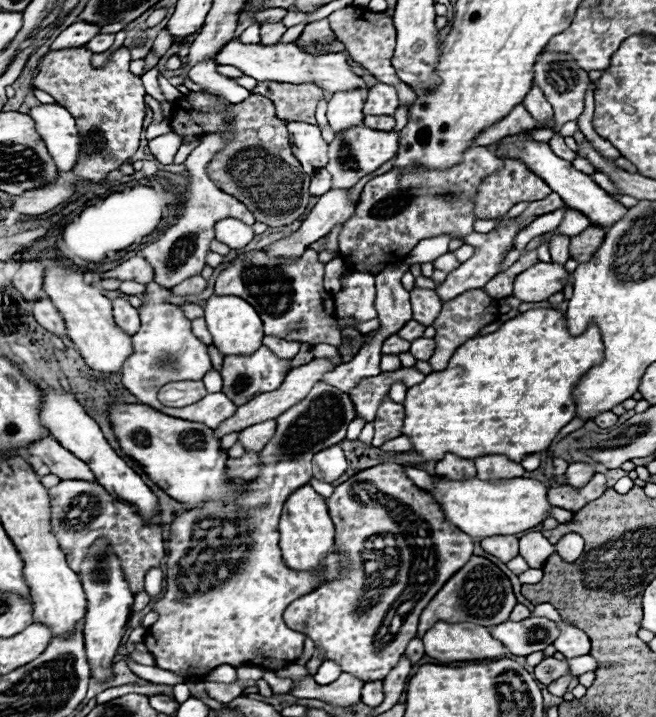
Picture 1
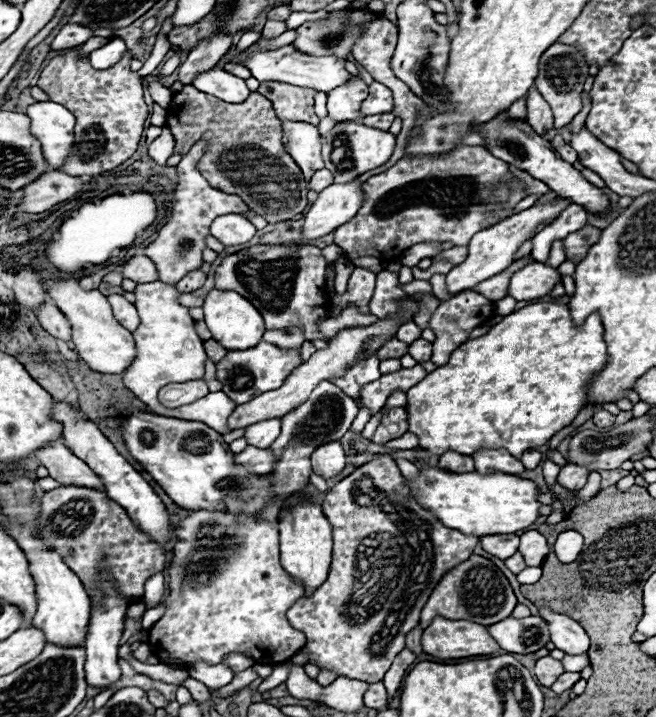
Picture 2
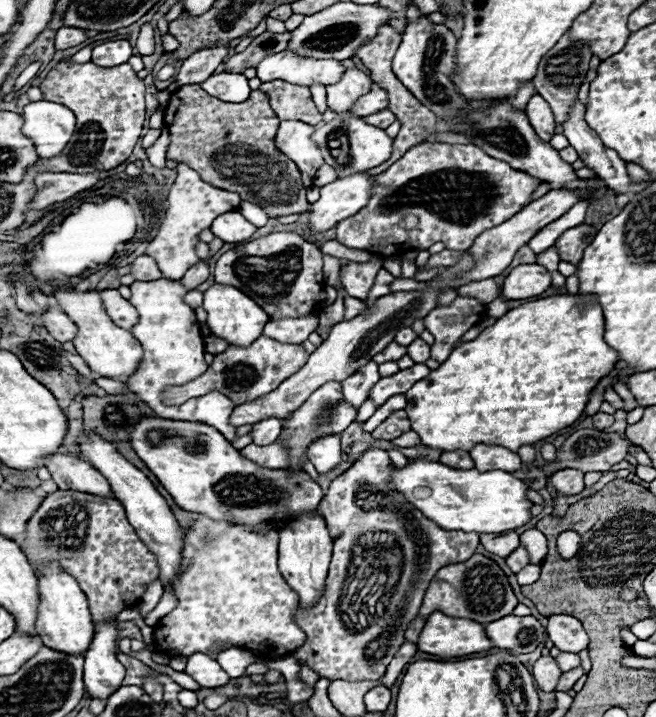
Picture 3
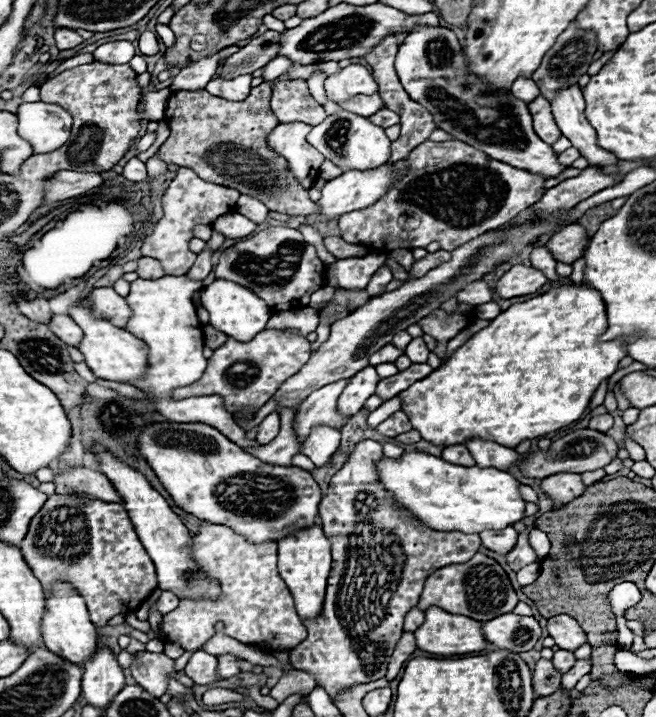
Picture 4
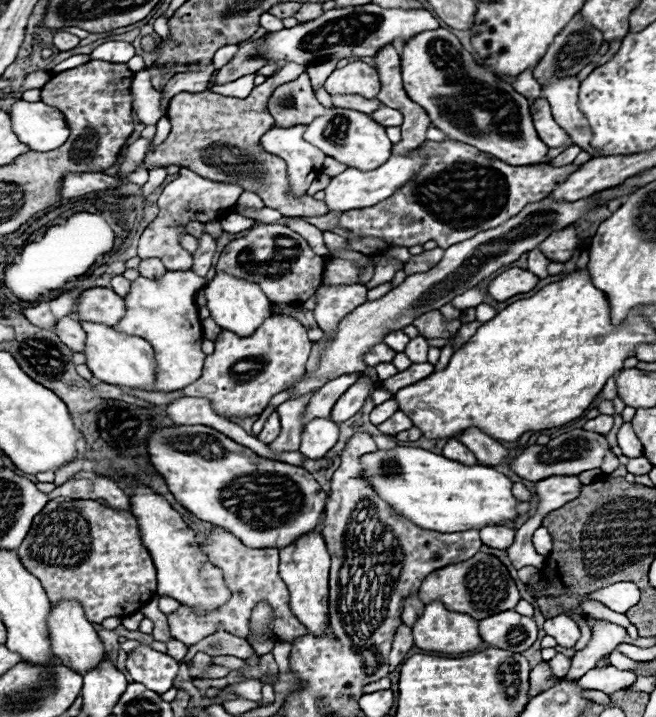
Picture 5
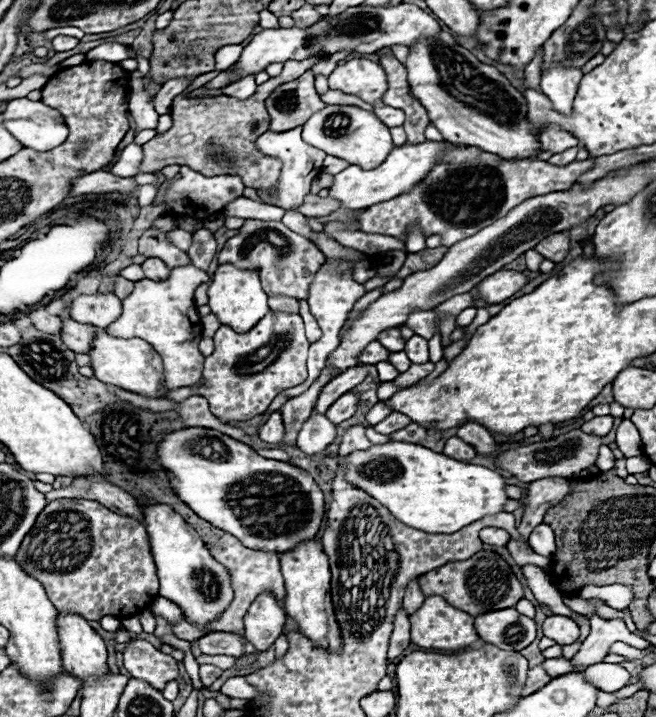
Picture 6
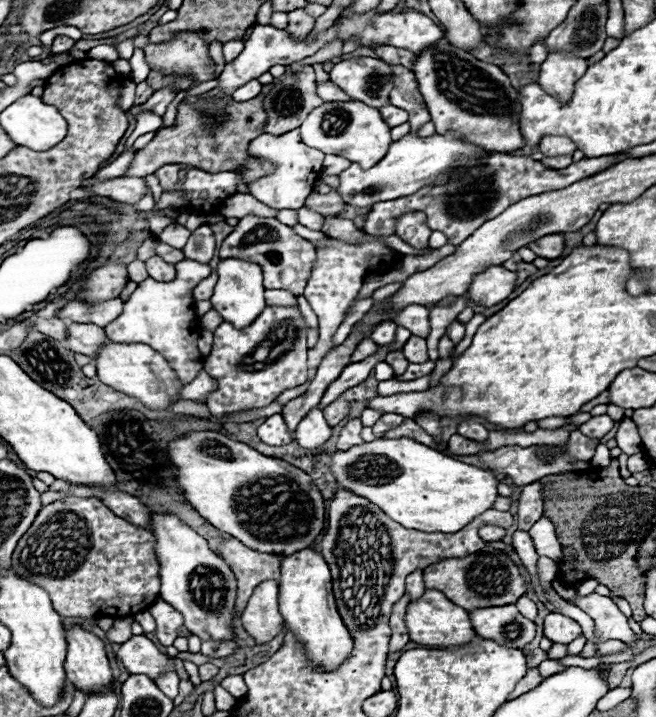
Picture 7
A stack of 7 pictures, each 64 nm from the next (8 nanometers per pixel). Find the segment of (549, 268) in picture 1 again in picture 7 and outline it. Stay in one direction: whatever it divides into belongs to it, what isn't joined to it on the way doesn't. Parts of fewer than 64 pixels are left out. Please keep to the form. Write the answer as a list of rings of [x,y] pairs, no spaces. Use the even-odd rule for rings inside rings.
[[[490,266],[484,272],[474,274],[466,296],[474,304],[480,306],[494,306],[502,300],[506,300],[516,284],[516,274],[502,268],[502,266]]]

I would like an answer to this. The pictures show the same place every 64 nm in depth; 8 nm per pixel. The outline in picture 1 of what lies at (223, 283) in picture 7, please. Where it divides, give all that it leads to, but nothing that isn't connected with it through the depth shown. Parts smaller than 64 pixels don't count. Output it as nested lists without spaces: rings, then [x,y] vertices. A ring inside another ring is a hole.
[[[212,294],[204,306],[204,318],[206,318],[208,330],[214,338],[214,346],[226,356],[230,356],[230,352],[254,352],[254,348],[258,348],[258,344],[262,344],[264,332],[262,332],[260,316],[250,304],[246,304],[246,300],[242,300],[238,296]]]

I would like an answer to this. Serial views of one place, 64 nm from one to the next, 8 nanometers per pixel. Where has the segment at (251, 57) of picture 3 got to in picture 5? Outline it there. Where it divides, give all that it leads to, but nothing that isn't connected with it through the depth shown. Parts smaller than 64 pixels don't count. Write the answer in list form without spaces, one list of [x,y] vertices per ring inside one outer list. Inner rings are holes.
[[[246,42],[246,44],[242,44],[238,56],[234,56],[222,70],[218,70],[218,76],[214,76],[214,82],[212,82],[212,84],[228,84],[228,82],[238,80],[240,76],[258,72],[258,70],[262,68],[262,60],[250,58],[250,54],[252,54],[252,50],[254,50],[254,44],[256,44],[256,42]]]

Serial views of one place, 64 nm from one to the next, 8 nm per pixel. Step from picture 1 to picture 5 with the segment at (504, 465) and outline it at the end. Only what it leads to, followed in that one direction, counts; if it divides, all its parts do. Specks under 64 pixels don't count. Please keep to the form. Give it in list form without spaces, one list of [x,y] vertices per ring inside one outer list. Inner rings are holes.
[[[466,428],[458,436],[458,440],[462,440],[462,444],[466,444],[474,452],[478,462],[484,462],[484,464],[490,464],[490,466],[496,466],[510,456],[508,448],[504,448],[494,438],[484,434],[480,428]]]

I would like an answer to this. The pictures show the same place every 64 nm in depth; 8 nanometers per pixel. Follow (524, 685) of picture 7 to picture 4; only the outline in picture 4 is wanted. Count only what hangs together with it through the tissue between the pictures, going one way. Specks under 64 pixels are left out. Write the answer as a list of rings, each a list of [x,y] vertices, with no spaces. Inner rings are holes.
[[[540,658],[536,662],[536,668],[532,672],[532,686],[536,696],[546,696],[546,692],[554,692],[554,688],[560,688],[560,674],[550,660]]]

